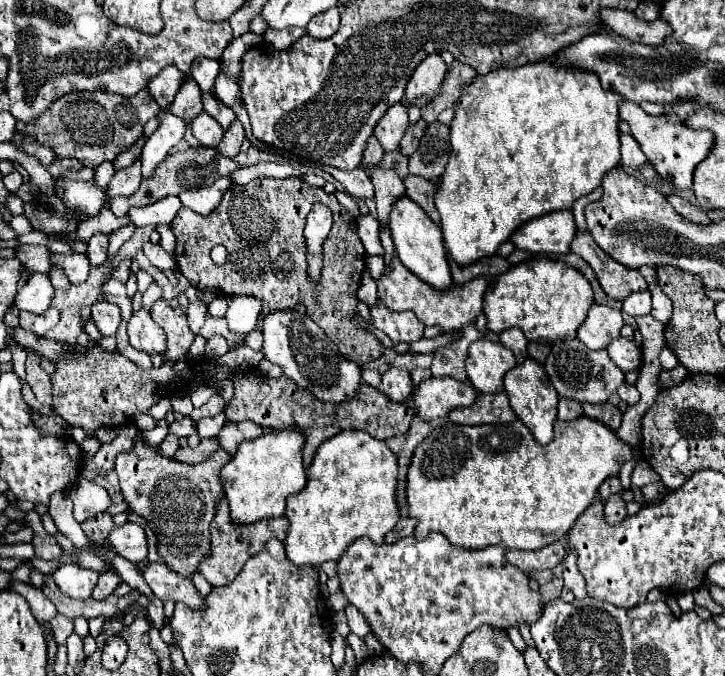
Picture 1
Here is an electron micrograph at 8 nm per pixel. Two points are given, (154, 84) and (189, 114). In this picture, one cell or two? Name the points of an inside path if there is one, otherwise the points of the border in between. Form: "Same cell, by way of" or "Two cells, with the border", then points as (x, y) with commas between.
Two cells, with the border (168, 109), (177, 93), (181, 90), (181, 87), (184, 87), (189, 75)

